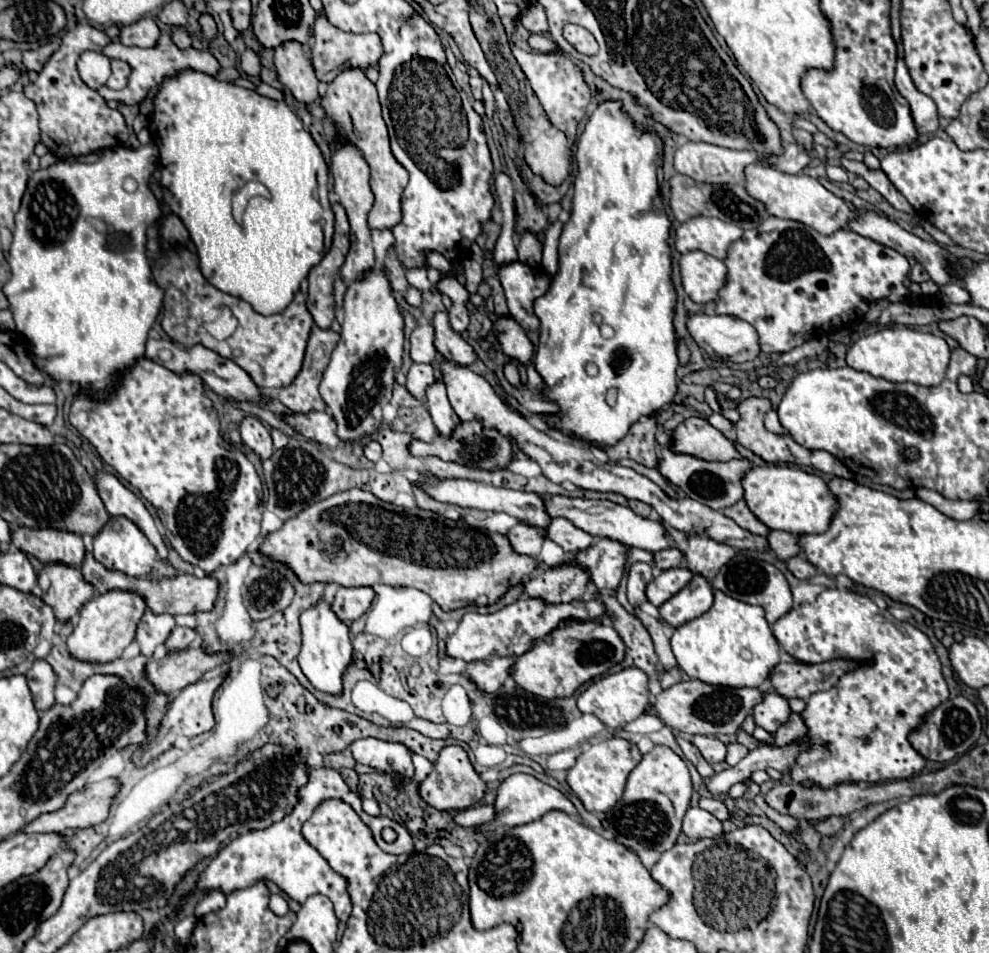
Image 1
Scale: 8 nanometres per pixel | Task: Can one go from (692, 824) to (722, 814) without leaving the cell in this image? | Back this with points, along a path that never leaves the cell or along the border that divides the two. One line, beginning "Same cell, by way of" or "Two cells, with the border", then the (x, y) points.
Two cells, with the border (699, 806), (702, 809), (707, 810), (707, 812), (713, 814), (715, 818), (718, 818), (720, 821), (722, 821)

